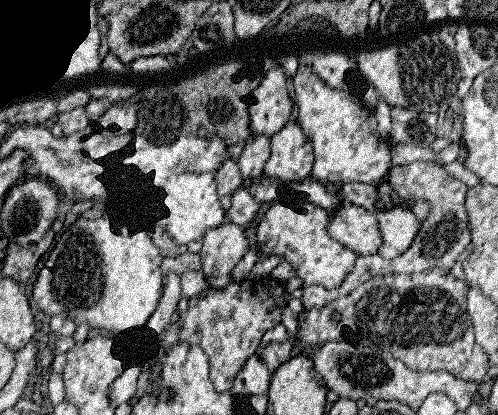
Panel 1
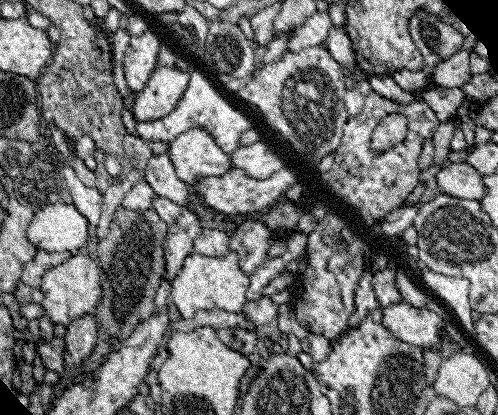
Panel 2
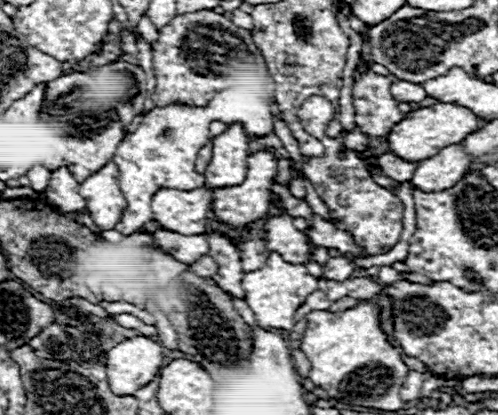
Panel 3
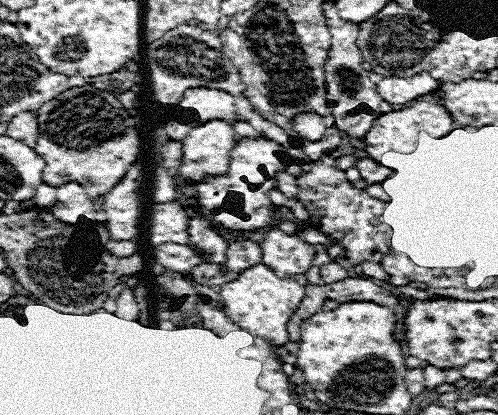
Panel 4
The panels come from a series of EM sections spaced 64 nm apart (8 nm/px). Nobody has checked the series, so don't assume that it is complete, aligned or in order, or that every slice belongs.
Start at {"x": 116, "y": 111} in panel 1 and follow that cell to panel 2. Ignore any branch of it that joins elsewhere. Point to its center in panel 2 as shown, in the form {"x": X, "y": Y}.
{"x": 80, "y": 341}

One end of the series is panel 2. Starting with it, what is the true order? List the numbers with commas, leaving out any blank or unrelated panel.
2, 3, 4, 1

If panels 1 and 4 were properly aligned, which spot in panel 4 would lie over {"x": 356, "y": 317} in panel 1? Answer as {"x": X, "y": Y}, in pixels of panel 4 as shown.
{"x": 304, "y": 109}

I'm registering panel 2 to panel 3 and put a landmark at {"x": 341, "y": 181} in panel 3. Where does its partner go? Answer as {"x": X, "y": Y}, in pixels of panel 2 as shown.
{"x": 339, "y": 248}

